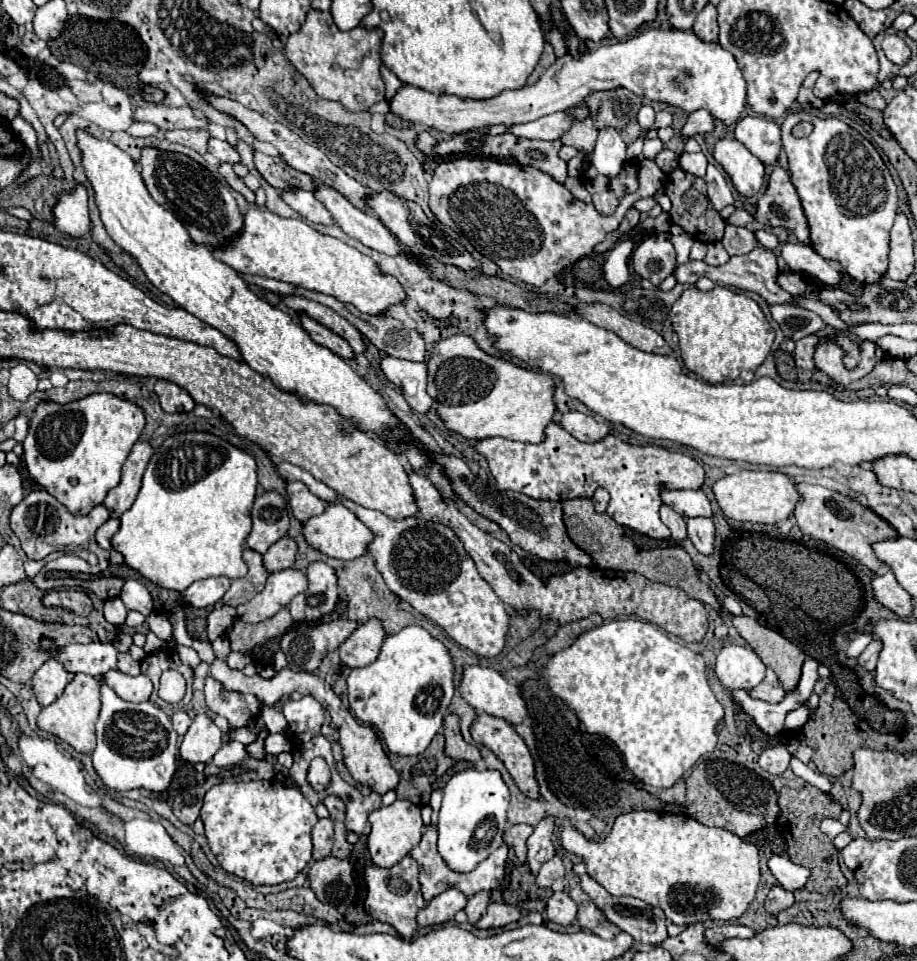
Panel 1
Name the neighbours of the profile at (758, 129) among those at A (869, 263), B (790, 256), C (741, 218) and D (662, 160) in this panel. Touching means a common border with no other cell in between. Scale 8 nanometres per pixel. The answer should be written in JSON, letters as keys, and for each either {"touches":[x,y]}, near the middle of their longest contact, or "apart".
{"A":{"touches":[780,137]},"B":"apart","C":"apart","D":"apart"}

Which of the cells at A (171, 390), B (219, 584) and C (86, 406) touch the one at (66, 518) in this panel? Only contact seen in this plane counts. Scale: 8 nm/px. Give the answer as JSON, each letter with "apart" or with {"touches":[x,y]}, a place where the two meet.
{"A":"apart","B":"apart","C":{"touches":[65,505]}}

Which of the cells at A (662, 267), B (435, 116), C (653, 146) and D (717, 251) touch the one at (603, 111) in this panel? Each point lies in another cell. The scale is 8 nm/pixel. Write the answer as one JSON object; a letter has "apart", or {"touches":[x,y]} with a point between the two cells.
{"A":"apart","B":{"touches":[613,88]},"C":"apart","D":"apart"}

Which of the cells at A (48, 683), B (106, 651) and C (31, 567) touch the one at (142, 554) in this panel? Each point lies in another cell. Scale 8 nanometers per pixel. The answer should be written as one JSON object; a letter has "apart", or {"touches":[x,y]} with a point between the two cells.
{"A":"apart","B":"apart","C":"apart"}

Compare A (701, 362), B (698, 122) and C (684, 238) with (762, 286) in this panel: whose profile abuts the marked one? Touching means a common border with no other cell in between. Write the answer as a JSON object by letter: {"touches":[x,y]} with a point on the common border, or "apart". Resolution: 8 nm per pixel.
{"A":{"touches":[729,286]},"B":"apart","C":{"touches":[683,263]}}

